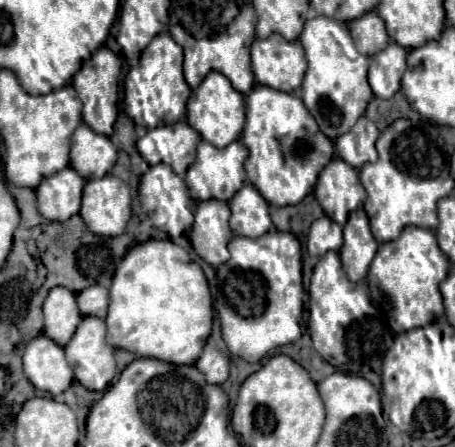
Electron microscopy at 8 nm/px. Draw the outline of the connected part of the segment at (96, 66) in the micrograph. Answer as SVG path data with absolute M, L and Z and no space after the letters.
M101 47L93 53L93 57L77 71L73 77L73 87L83 101L83 121L101 135L113 133L113 123L117 119L117 89L119 89L119 75L121 75L121 61L119 57L107 49Z

